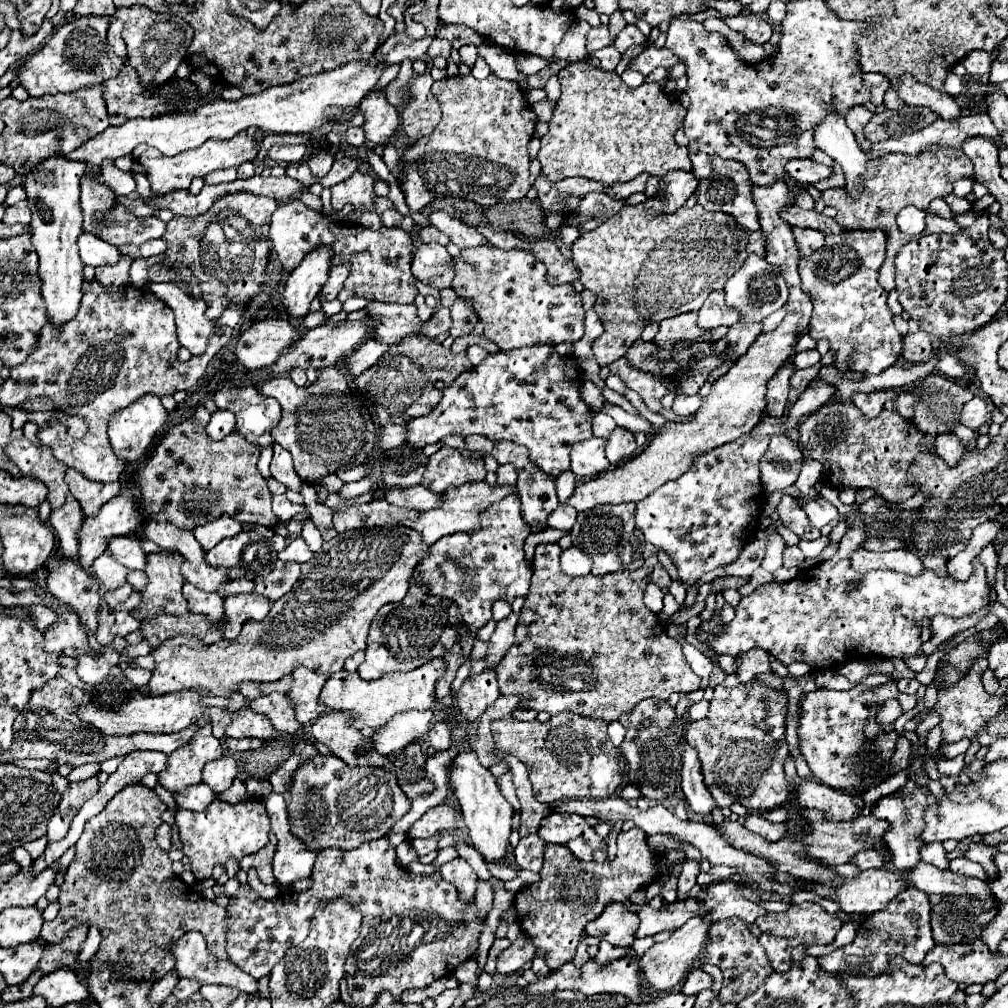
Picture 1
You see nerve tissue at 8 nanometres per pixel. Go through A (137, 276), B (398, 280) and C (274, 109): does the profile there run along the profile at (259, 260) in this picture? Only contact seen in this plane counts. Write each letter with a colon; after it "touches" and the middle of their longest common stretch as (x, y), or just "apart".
A: touches (155, 264)
B: touches (269, 228)
C: apart

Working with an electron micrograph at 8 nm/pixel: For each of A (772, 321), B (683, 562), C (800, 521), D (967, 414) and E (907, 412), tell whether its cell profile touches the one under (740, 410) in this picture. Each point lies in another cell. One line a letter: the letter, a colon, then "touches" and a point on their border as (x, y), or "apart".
A: touches (776, 325)
B: touches (694, 459)
C: apart
D: apart
E: apart

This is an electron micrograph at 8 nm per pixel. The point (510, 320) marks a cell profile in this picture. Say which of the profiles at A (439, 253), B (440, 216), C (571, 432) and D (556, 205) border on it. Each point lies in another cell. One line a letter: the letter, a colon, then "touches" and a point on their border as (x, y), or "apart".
A: touches (453, 271)
B: touches (473, 246)
C: touches (527, 345)
D: apart

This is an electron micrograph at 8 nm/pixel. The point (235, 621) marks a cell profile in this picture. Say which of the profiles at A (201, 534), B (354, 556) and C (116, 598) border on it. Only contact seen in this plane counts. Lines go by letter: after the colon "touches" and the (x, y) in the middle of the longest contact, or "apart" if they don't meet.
A: apart
B: touches (248, 621)
C: apart

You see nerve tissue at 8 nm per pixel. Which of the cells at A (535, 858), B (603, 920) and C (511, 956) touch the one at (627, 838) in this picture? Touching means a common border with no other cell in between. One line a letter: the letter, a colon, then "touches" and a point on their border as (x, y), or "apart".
A: touches (543, 857)
B: touches (601, 911)
C: touches (530, 939)

